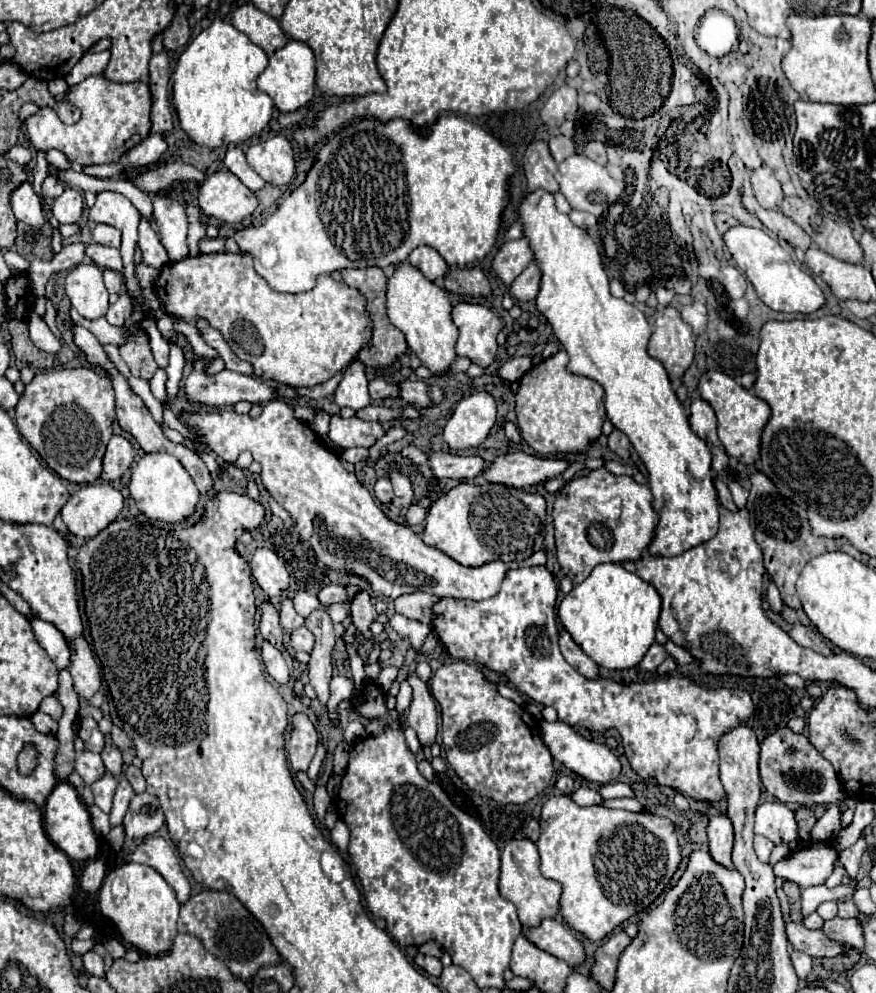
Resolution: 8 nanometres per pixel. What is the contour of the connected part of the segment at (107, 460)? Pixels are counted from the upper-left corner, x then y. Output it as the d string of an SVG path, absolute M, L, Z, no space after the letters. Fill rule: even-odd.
M113 436L107 444L105 456L103 456L103 472L101 472L101 480L103 482L115 482L123 476L123 472L131 466L135 458L133 446L129 444L129 440L125 440L123 436Z

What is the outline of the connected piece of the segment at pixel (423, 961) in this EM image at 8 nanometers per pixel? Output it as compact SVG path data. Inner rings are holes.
M417 954L415 956L415 964L429 976L439 976L441 974L441 962L439 958L433 958L433 956L425 956L425 954Z

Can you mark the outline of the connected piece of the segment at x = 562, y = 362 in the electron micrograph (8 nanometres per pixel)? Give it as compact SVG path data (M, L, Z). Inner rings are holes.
M559 350L555 356L539 362L533 366L521 380L519 380L519 392L517 392L517 424L521 430L523 440L539 454L539 456L555 456L555 454L583 454L589 450L589 446L601 436L601 424L605 420L603 406L603 388L599 382L577 376L567 372L567 352Z

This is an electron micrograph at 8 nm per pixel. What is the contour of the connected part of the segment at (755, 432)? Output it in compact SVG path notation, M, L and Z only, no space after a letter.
M707 372L699 380L701 398L711 404L719 420L719 440L725 446L725 452L735 458L739 464L753 464L761 454L761 434L769 422L769 404L755 394L749 394L743 386L739 386L733 378L723 372Z

